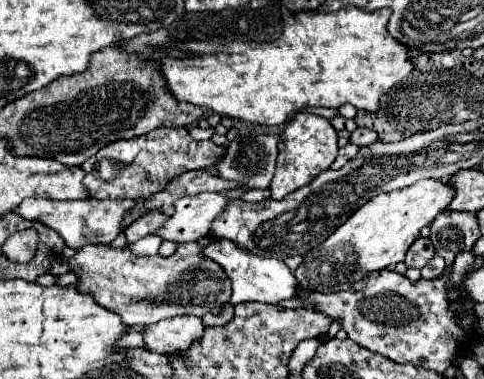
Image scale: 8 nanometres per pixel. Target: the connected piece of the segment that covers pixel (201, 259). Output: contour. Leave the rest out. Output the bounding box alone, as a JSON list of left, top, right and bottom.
[70,242,230,326]

